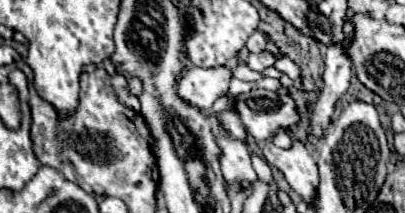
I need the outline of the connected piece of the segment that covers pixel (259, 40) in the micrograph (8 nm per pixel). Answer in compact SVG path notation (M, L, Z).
M254 31L254 33L250 35L246 47L248 47L250 53L262 53L264 47L266 47L266 37L264 37L260 31Z

